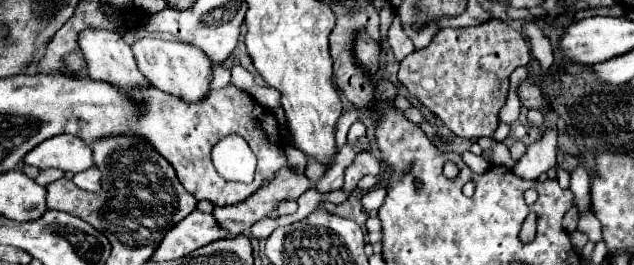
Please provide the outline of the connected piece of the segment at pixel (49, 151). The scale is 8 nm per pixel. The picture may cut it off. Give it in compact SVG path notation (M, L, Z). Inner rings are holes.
M58 135L40 143L40 147L34 147L24 157L24 163L36 165L40 169L56 167L62 171L80 173L92 167L92 149L74 135Z

